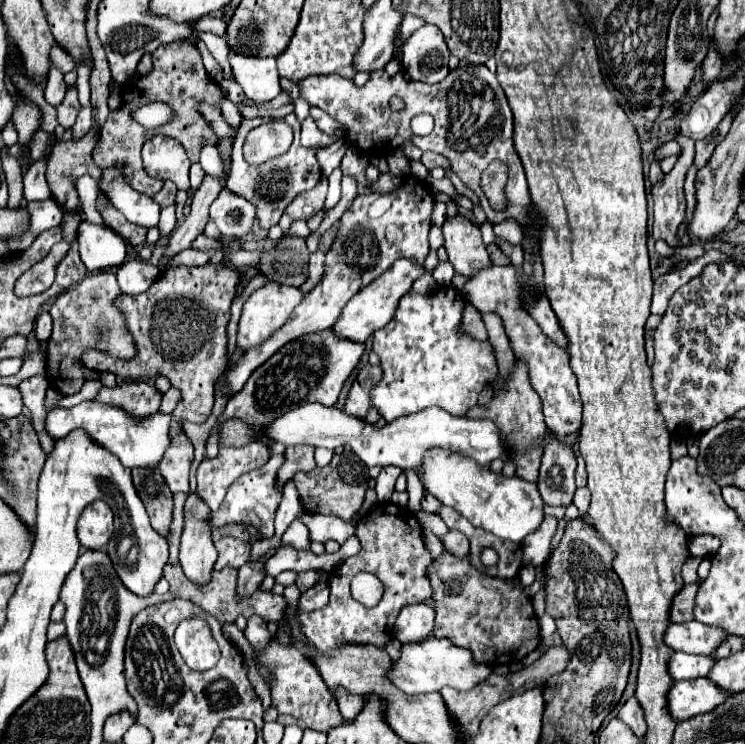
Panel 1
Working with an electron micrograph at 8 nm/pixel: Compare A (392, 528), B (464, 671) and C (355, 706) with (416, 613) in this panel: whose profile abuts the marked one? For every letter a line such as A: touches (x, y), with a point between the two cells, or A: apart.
A: touches (399, 613)
B: touches (416, 641)
C: apart

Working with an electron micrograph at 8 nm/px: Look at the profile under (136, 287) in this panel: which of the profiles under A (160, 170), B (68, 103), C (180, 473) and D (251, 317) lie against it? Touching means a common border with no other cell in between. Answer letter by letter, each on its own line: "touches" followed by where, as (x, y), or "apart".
A: apart
B: apart
C: touches (143, 291)
D: apart

